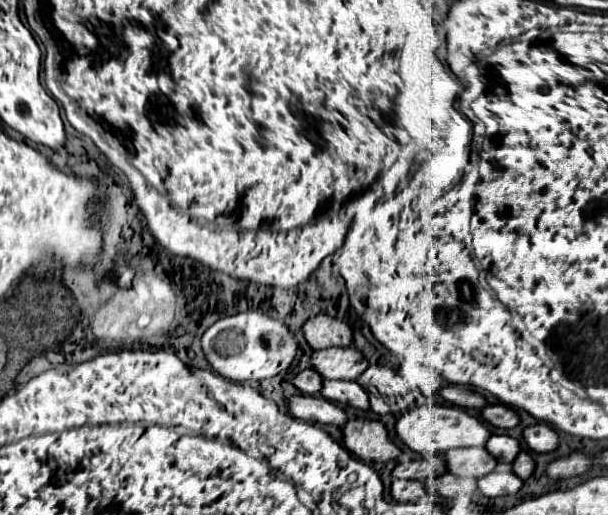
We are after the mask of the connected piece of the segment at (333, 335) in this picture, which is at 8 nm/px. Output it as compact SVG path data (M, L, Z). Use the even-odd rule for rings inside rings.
M316 315L308 319L304 325L304 337L314 351L354 345L354 333L350 325L330 315Z

